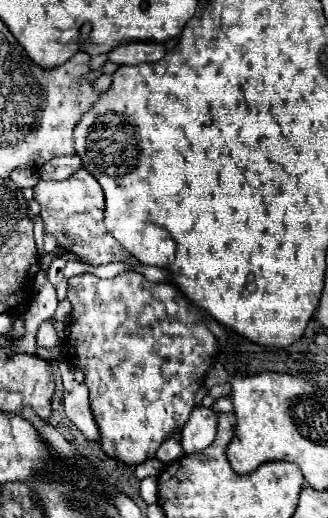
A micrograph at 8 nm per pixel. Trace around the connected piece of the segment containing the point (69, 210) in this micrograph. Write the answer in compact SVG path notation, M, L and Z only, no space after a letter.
M84 168L76 170L68 180L62 182L44 182L40 180L34 186L34 200L42 206L42 220L46 232L54 234L58 246L82 258L92 266L108 262L128 262L138 264L138 260L114 240L114 236L104 226L104 194L98 180Z

